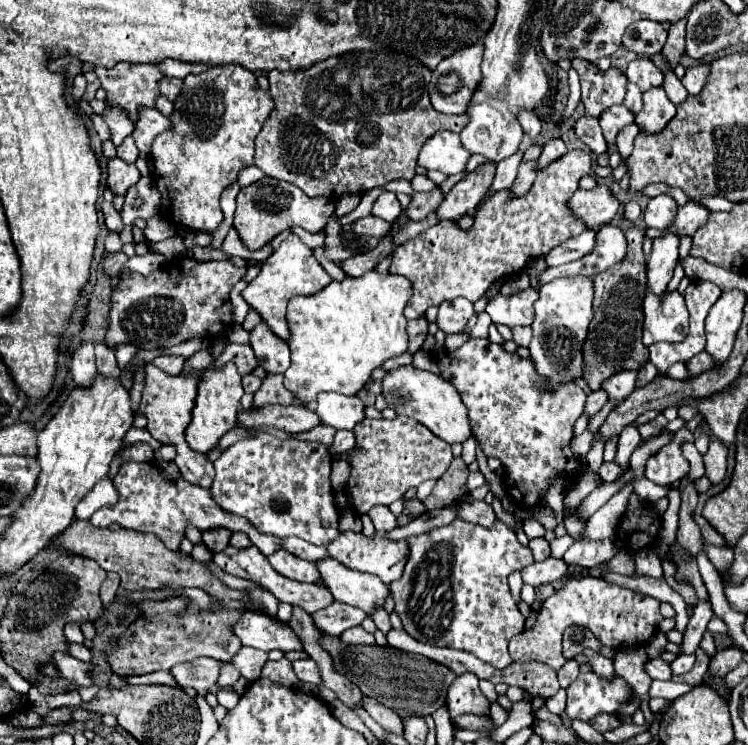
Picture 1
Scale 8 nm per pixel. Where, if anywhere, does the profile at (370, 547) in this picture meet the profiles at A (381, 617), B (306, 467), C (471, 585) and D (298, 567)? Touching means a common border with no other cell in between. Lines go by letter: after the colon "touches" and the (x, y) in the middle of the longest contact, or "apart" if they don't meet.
A: apart
B: touches (334, 539)
C: touches (404, 564)
D: apart

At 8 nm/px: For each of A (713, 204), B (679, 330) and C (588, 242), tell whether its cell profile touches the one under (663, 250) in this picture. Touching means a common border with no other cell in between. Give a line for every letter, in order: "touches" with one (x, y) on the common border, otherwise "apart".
A: apart
B: touches (654, 292)
C: apart

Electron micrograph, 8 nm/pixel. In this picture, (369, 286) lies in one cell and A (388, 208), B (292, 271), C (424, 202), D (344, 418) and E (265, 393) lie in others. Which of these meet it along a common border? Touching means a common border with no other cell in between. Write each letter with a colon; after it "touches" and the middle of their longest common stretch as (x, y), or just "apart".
A: apart
B: touches (301, 296)
C: apart
D: touches (333, 391)
E: touches (288, 388)

